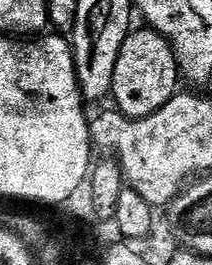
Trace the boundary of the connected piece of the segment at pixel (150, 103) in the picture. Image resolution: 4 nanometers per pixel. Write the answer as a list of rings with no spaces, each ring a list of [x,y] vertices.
[[[150,28],[132,29],[121,52],[117,56],[117,66],[113,68],[113,84],[110,97],[115,98],[114,109],[126,118],[153,116],[157,108],[165,108],[169,100],[180,89],[181,75],[175,53],[163,35]]]

